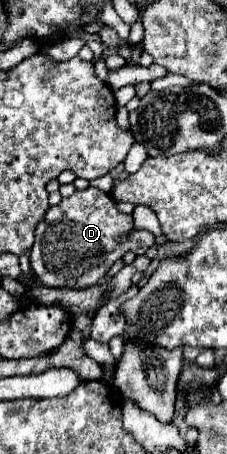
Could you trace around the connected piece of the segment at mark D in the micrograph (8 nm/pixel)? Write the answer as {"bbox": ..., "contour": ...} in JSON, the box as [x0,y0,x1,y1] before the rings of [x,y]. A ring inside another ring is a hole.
{"bbox":[31,186,153,288],"contour":[[[89,186],[87,190],[77,190],[73,196],[63,198],[61,204],[51,206],[43,220],[37,224],[35,230],[35,244],[31,248],[31,268],[35,272],[35,278],[49,288],[89,288],[95,286],[115,264],[121,260],[121,256],[127,250],[133,250],[135,254],[145,254],[153,246],[153,234],[147,230],[137,230],[133,226],[133,216],[123,214],[117,210],[115,202],[109,194],[101,192],[99,188]]]}

